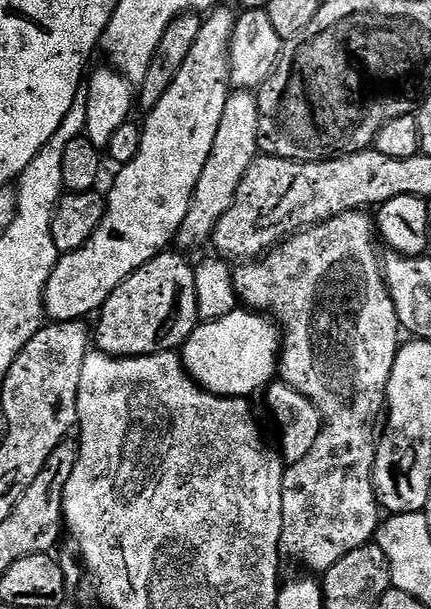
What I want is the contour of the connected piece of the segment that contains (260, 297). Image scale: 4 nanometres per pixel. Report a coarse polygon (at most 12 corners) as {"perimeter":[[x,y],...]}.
{"perimeter":[[365,210],[233,268],[322,416],[282,473],[282,554],[375,538],[396,305]]}

